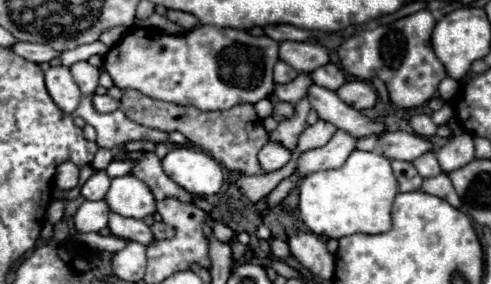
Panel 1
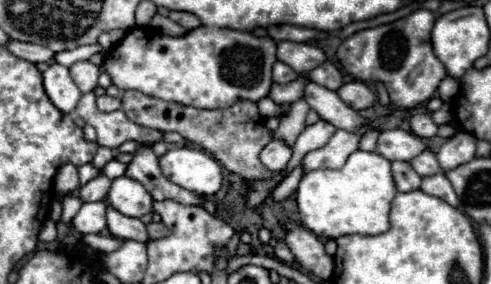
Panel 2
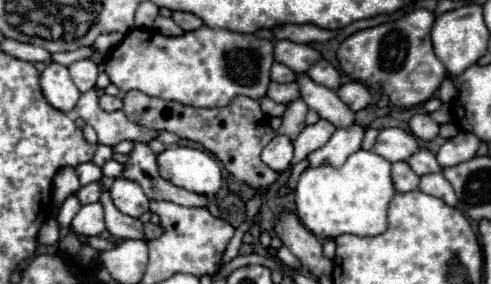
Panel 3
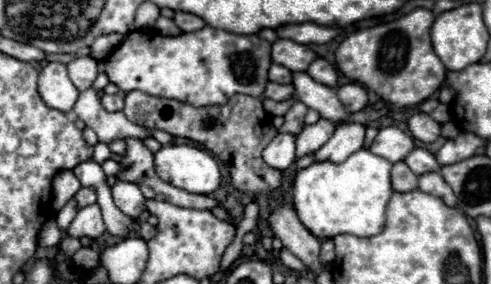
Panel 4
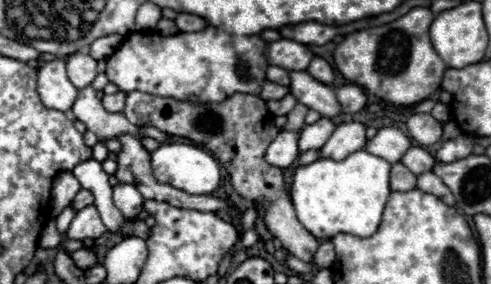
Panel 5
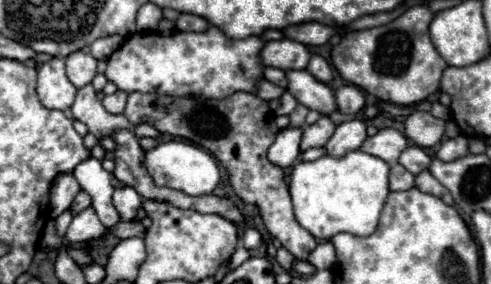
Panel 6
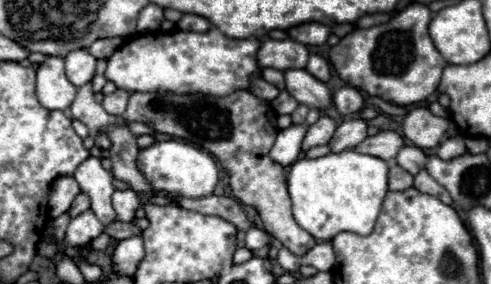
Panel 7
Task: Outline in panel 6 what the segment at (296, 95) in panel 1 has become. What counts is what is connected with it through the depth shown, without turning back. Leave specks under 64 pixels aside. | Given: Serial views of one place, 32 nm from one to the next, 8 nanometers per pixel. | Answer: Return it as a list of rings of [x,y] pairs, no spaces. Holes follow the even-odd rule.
[[[260,80],[258,82],[258,88],[256,88],[256,96],[260,96],[262,100],[274,100],[274,98],[280,98],[284,90],[278,88],[276,84],[268,82],[268,80]]]

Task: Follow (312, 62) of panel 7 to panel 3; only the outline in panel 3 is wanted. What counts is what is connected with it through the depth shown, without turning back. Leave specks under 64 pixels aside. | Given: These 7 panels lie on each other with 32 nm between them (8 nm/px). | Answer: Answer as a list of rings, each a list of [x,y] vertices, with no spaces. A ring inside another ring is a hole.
[[[318,60],[316,64],[312,64],[312,68],[306,74],[314,82],[318,82],[318,84],[322,84],[326,88],[336,90],[340,86],[340,74],[338,74],[338,70],[330,62],[326,62],[326,60]]]

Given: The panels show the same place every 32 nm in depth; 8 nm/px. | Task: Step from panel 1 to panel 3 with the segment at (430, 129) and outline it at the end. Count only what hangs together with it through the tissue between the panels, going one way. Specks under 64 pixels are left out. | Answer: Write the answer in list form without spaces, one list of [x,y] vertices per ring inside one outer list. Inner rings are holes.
[[[414,114],[410,118],[410,132],[422,140],[422,142],[430,142],[438,136],[438,124],[428,116],[428,114]]]

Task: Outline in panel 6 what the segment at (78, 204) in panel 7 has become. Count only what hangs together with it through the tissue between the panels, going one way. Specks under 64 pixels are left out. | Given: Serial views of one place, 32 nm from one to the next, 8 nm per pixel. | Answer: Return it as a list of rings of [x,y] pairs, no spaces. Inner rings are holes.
[[[80,192],[76,198],[74,198],[74,202],[72,202],[72,206],[70,206],[70,212],[72,212],[72,216],[76,216],[76,214],[80,214],[82,210],[86,210],[88,206],[90,206],[90,196],[86,194],[86,192]]]

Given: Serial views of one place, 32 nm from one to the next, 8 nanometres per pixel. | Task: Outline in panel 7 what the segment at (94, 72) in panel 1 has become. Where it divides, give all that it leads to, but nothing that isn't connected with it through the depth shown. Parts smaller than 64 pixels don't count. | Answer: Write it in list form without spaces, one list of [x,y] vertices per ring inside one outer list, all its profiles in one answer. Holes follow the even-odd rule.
[[[72,50],[66,58],[66,76],[74,86],[88,84],[94,78],[96,58],[88,50]]]

